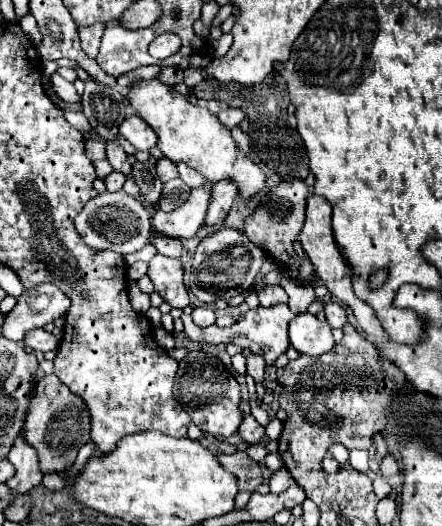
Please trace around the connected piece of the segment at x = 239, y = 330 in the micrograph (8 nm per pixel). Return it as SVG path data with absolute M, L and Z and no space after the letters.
M279 303L275 307L265 307L259 306L259 309L255 311L249 311L241 316L241 319L233 325L233 327L225 327L225 329L219 329L217 325L211 325L211 327L195 327L193 319L189 315L181 315L181 321L183 321L183 327L185 327L185 337L189 341L195 341L195 343L235 343L239 345L241 349L243 347L249 347L253 353L261 353L267 361L267 365L273 365L273 361L285 353L285 349L289 347L289 337L287 337L287 325L289 321L295 317L295 313Z

